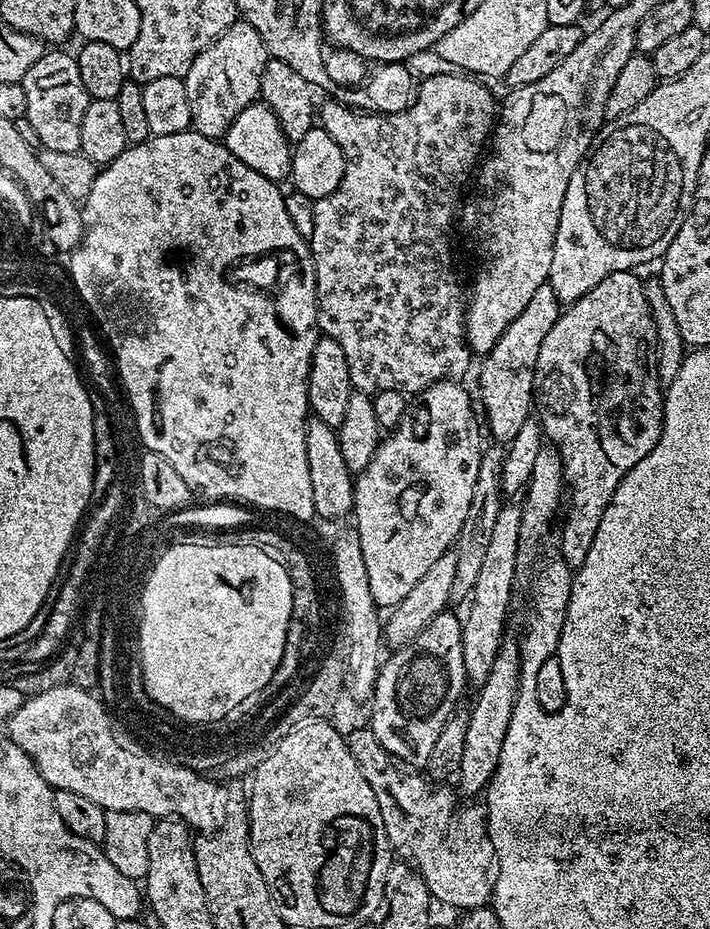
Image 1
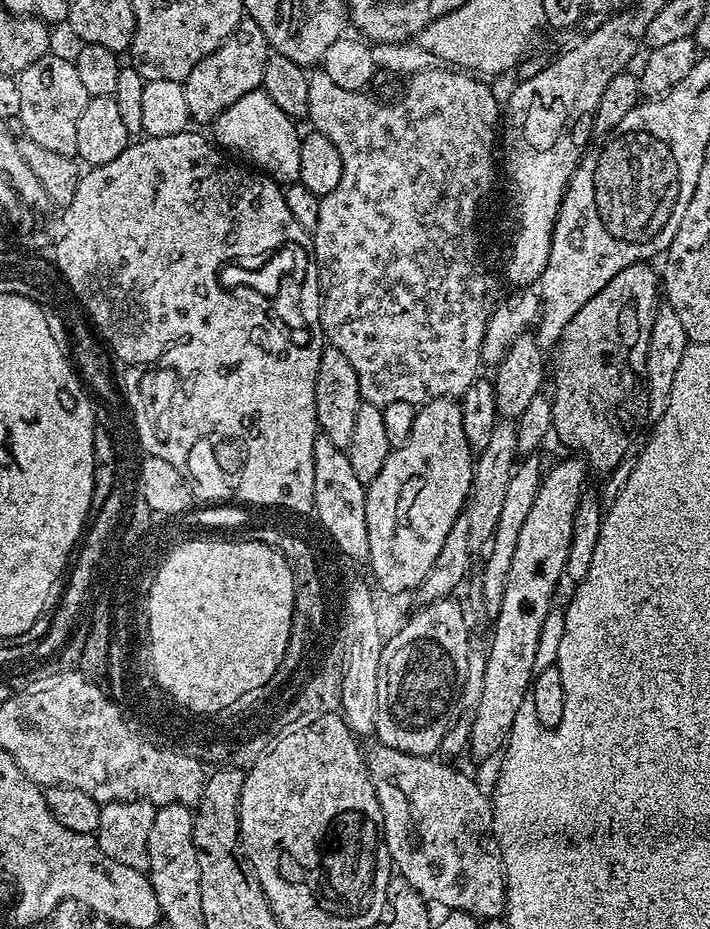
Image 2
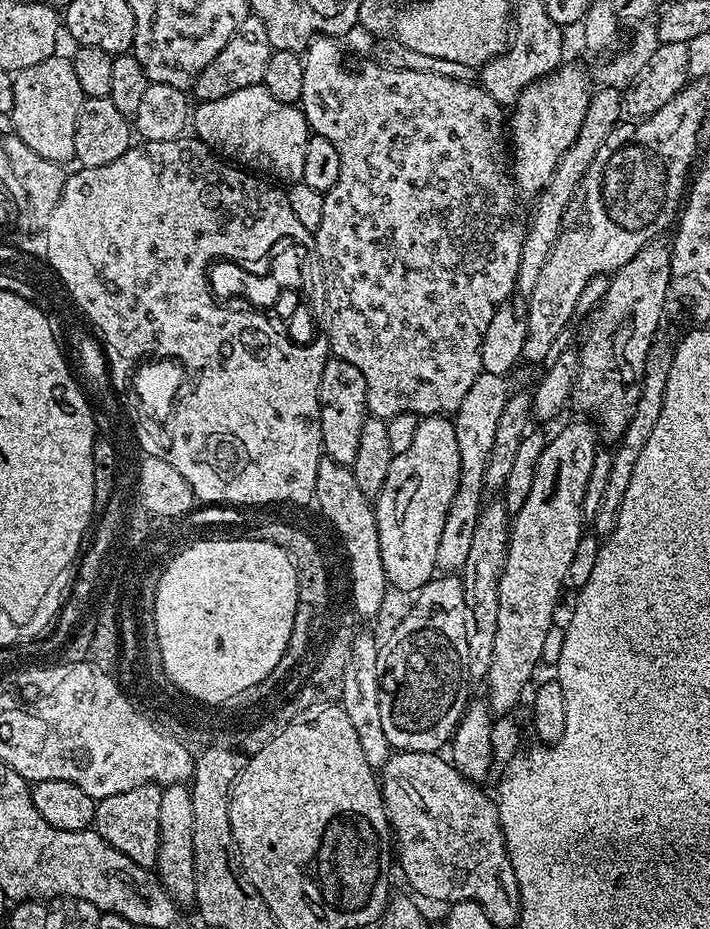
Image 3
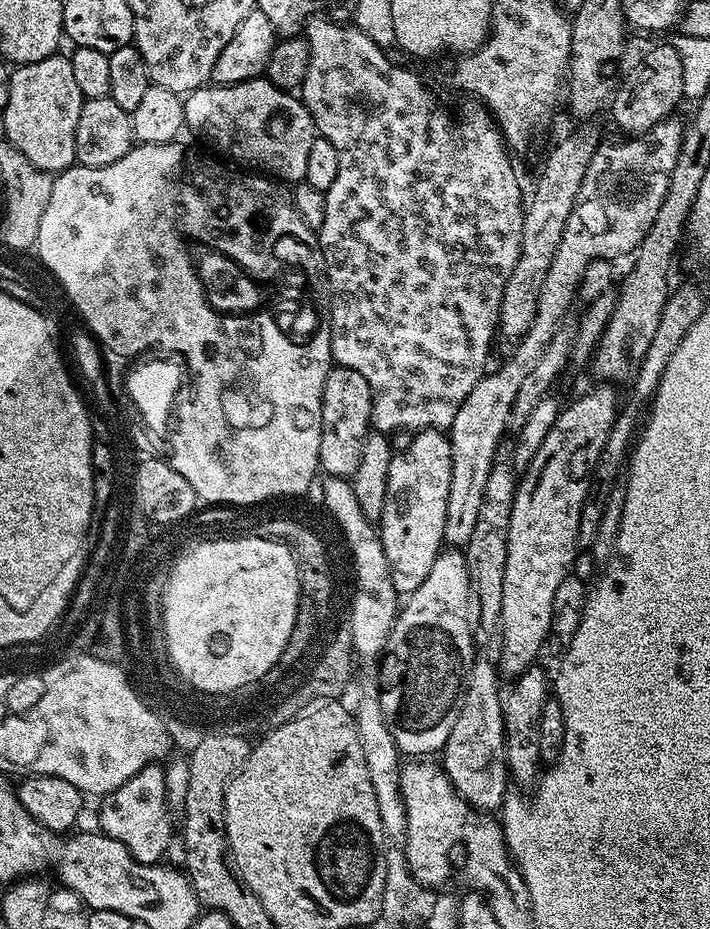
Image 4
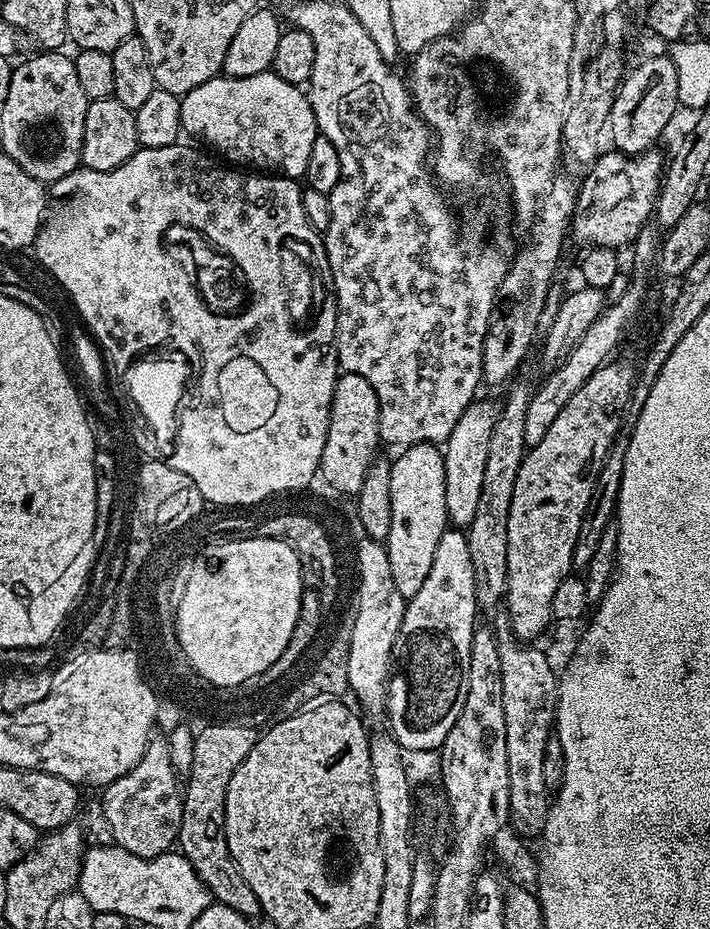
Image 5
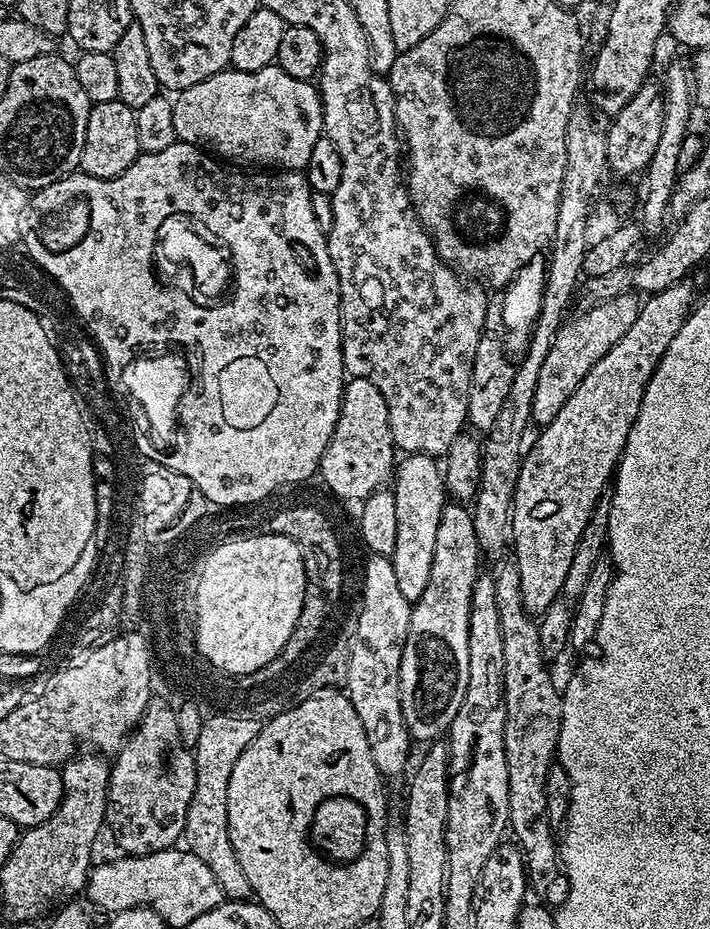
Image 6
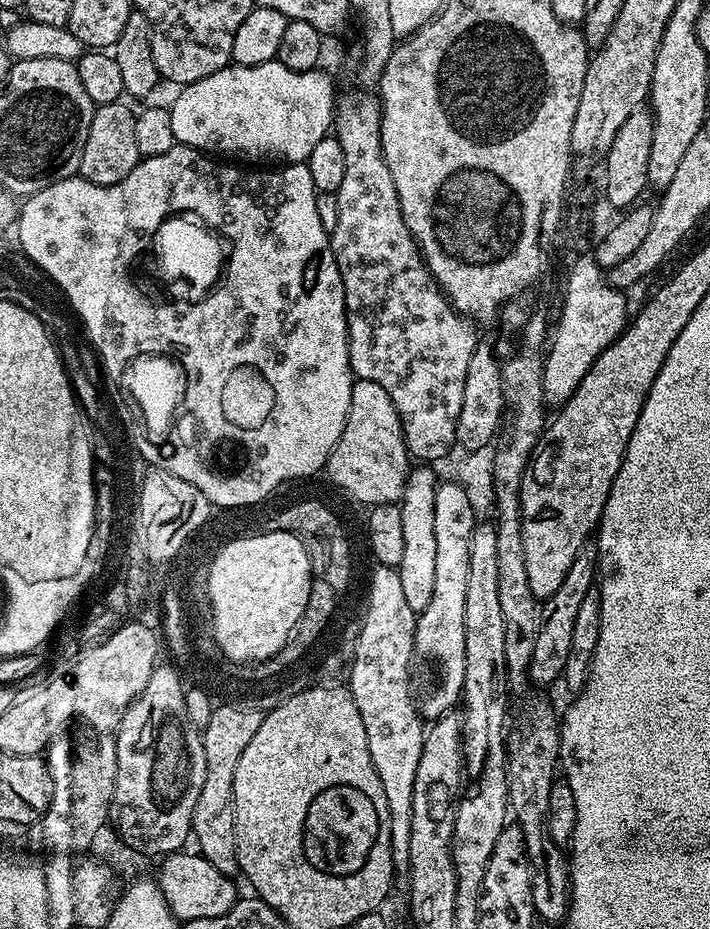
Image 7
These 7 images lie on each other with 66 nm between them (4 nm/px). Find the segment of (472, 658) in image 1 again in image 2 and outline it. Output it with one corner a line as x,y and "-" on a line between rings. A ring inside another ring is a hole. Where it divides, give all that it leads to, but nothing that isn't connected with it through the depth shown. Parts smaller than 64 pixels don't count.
528,454
516,463
510,474
510,483
506,486
506,498
498,517
498,526
492,535
492,542
487,549
484,569
480,572
480,596
484,599
484,608
488,616
494,618
502,606
502,594
506,590
506,578
510,574
510,562
514,558
514,550
518,547
518,534
522,534
522,525
530,515
530,506
534,506
534,498
538,494
538,486
542,475
539,455

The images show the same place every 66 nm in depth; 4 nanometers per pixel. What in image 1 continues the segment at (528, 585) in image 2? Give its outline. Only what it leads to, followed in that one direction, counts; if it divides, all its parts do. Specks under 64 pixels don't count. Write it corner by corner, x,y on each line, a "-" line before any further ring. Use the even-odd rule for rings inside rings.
505,639
498,650
498,658
494,658
494,666
490,669
490,678
479,685
476,701
470,705
470,726
466,726
466,743
462,753
462,766
454,773
454,780
460,783
459,791
465,792
465,797
476,798
483,793
492,780
494,770
498,768
498,758
502,758
502,741
506,738
506,726
510,724
510,714
514,714
518,707
520,695
520,645
515,639

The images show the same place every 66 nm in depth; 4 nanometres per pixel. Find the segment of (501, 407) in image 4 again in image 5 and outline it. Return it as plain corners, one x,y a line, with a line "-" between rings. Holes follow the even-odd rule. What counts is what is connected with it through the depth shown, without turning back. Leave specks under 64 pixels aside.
656,150
639,152
637,156
605,151
587,169
588,177
579,181
571,235
576,235
584,246
620,250
623,244
631,245
644,224
653,219
665,167
665,157
660,157
-
477,398
458,418
450,438
442,445
444,469
446,470
446,510
449,525
466,530
474,522
478,510
478,498
482,495
482,482
486,471
486,453
490,443
490,434
494,431
494,422
500,417
500,409
488,400

